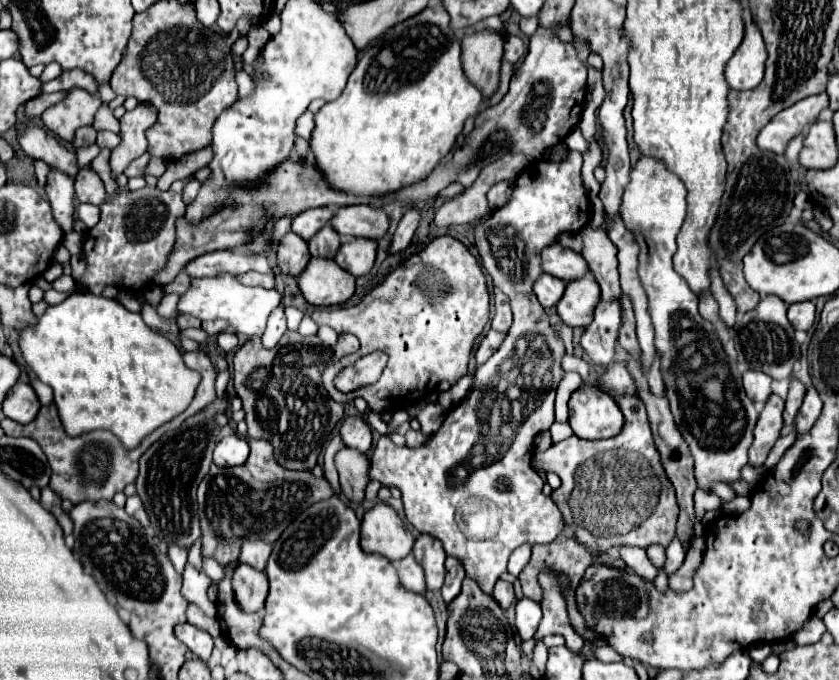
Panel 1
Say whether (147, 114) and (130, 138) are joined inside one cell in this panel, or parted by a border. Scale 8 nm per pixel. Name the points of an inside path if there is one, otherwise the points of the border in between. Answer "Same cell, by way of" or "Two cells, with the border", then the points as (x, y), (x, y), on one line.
Same cell, by way of (130, 130)

